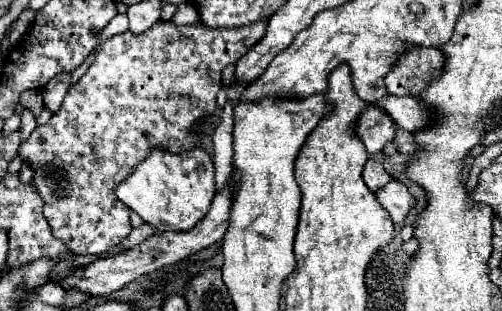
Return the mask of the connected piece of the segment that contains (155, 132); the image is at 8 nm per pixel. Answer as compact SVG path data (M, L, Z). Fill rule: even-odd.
M262 18L262 20L256 20L256 22L246 24L246 26L238 26L238 28L208 28L208 26L204 26L202 22L198 22L196 26L176 26L176 24L172 24L172 22L158 22L158 24L154 24L152 28L148 28L146 32L142 32L142 34L134 34L134 32L126 30L126 32L122 32L122 34L112 36L110 40L106 40L106 42L100 46L100 50L98 50L94 62L90 64L90 68L86 70L86 74L78 80L78 84L74 84L74 86L68 90L68 94L66 94L64 104L60 106L60 110L50 118L48 124L38 126L38 128L32 132L30 140L26 140L26 144L20 144L20 150L18 150L20 158L26 160L26 162L30 162L30 166L36 170L36 172L34 172L34 186L38 188L38 192L40 192L42 198L44 198L44 216L46 216L46 220L48 220L48 224L50 224L50 228L52 228L52 234L54 234L56 238L64 240L64 242L68 244L68 248L70 248L74 254L98 254L98 252L106 252L106 250L118 246L118 244L132 232L130 218L128 218L128 212L130 212L130 210L116 198L116 192L114 192L116 186L118 186L120 182L124 182L124 180L128 178L128 174L132 174L134 168L136 168L154 148L164 148L166 152L172 152L172 154L180 154L180 152L188 152L188 150L196 148L198 138L194 136L194 126L198 124L200 118L204 118L204 116L208 116L208 114L214 114L214 110L216 110L216 94L218 94L218 90L222 88L222 78L220 78L222 70L224 70L228 64L238 62L254 44L258 44L258 42L264 38L264 34L266 34L266 22L268 22L268 18Z

